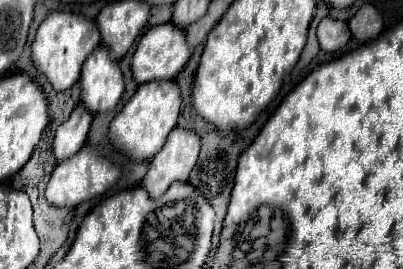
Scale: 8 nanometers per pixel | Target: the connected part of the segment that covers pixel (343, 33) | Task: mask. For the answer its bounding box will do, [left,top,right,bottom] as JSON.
[317,16,351,52]

